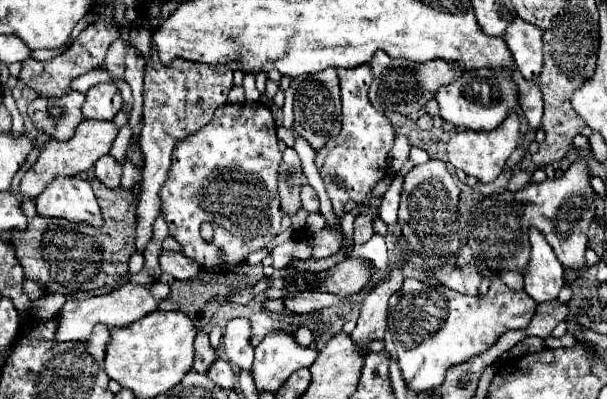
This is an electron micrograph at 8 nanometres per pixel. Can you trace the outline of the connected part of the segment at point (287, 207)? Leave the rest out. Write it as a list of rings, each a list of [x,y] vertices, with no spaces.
[[[287,147],[283,151],[283,159],[279,165],[279,199],[281,199],[281,209],[289,217],[293,217],[301,209],[301,187],[303,187],[303,169],[301,161],[295,149]]]

